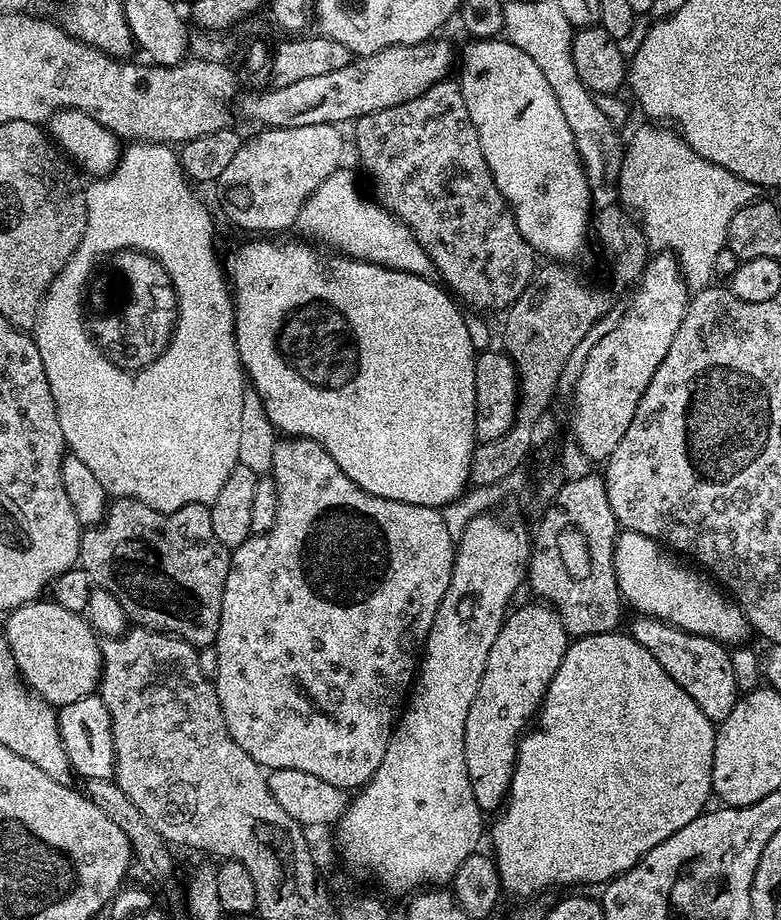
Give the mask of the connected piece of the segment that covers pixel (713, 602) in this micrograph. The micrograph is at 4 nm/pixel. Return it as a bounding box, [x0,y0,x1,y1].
[614,530,750,646]

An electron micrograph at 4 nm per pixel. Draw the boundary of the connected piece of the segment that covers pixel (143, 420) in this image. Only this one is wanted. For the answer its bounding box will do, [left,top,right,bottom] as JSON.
[34,143,246,512]

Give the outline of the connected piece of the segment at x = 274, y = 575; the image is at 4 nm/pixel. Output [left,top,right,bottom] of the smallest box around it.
[214,439,456,790]

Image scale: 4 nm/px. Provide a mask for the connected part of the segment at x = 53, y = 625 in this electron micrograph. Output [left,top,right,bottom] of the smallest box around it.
[2,598,104,706]

